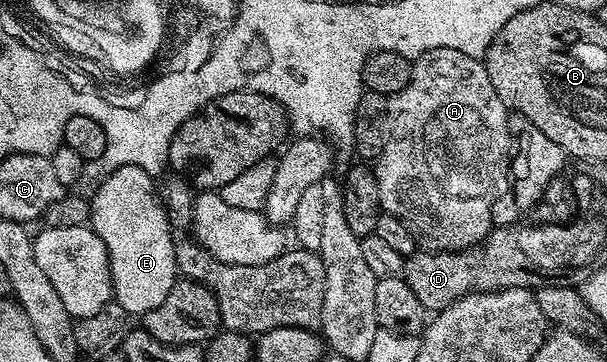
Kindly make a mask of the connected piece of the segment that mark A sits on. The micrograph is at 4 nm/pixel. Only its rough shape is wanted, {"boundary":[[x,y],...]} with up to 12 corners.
{"boundary":[[430,49],[387,96],[381,208],[475,247],[510,187],[507,105]]}

